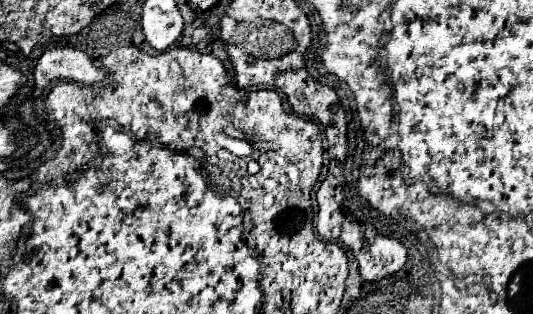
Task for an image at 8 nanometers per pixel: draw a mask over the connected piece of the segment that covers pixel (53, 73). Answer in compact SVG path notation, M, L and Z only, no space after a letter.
M68 46L46 50L40 56L33 74L36 79L30 99L41 96L50 82L70 80L76 84L90 86L100 82L102 76L106 76L106 72L102 72L102 68L96 68L84 52L68 48Z

